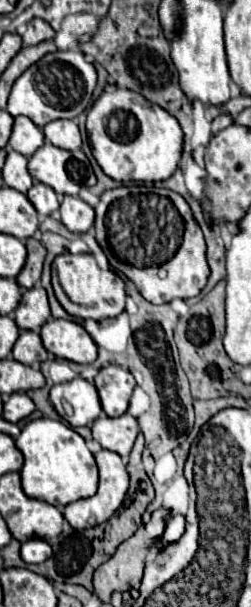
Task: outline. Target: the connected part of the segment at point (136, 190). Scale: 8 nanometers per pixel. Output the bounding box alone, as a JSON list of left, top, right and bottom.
[95,184,209,304]

